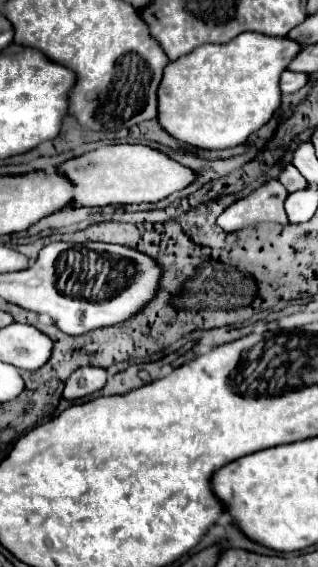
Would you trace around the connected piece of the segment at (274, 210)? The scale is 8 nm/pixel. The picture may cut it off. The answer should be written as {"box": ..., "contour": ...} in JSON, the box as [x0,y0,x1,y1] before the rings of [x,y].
{"box":[217,179,289,233],"contour":[[[277,179],[263,183],[247,197],[229,205],[217,217],[217,225],[227,233],[243,229],[247,225],[263,223],[263,221],[287,225],[287,215],[283,209],[287,195],[289,195],[289,191]]]}

